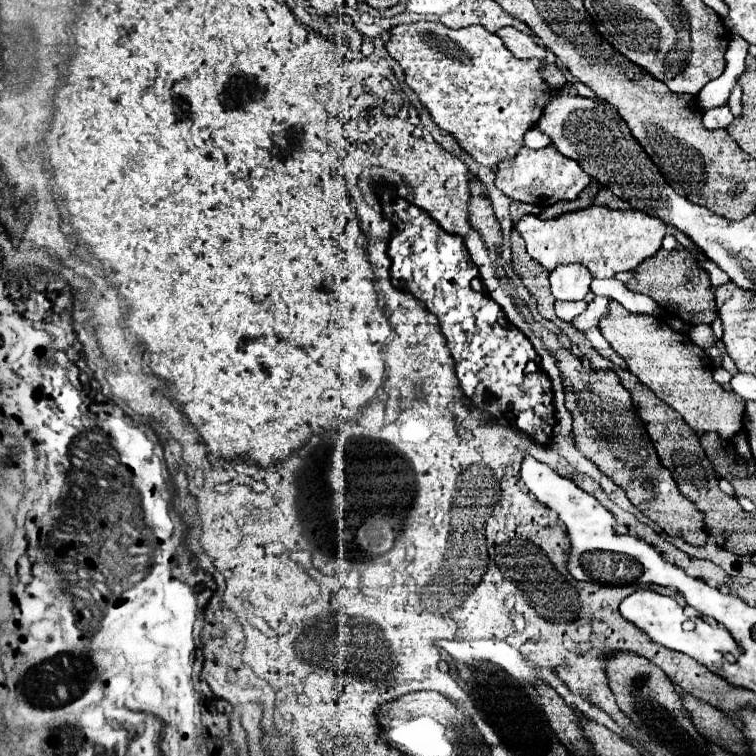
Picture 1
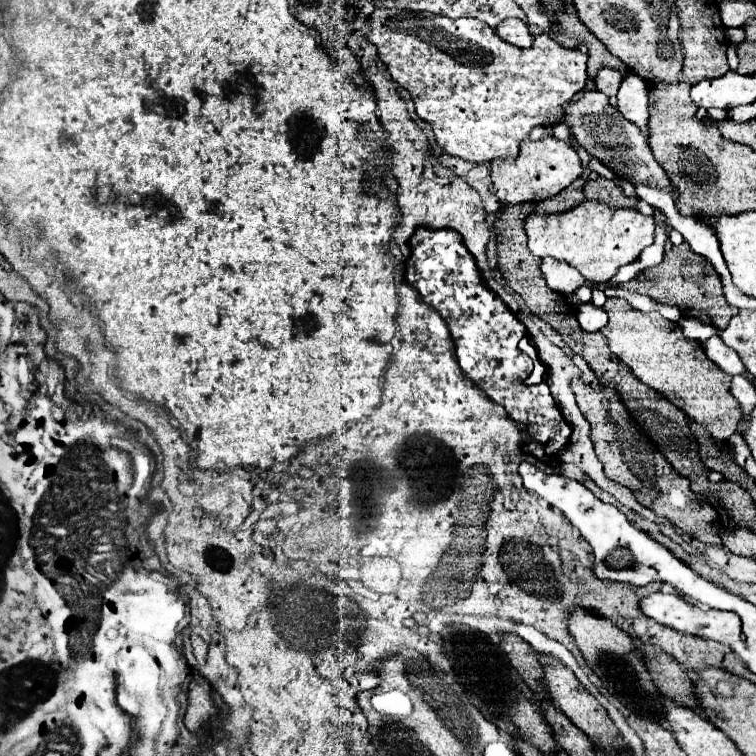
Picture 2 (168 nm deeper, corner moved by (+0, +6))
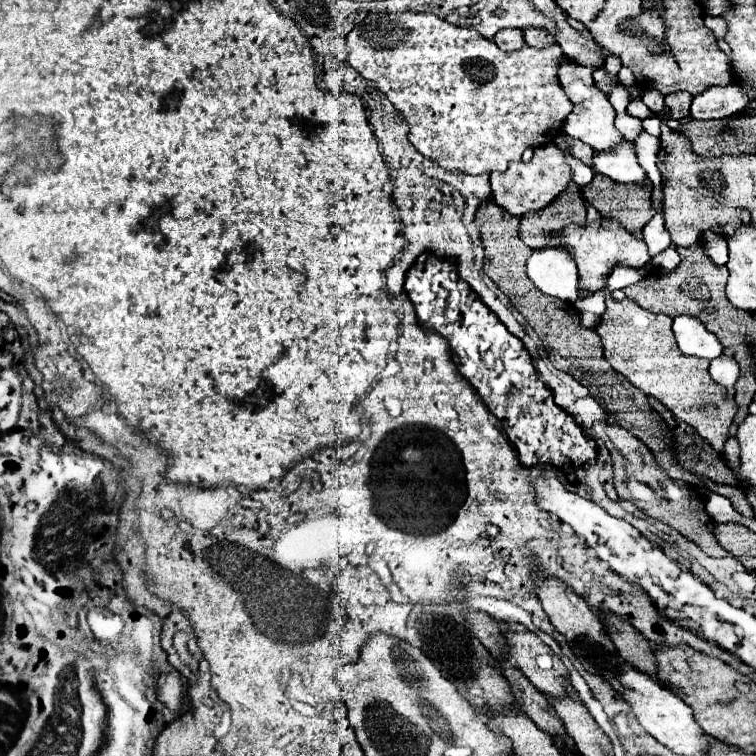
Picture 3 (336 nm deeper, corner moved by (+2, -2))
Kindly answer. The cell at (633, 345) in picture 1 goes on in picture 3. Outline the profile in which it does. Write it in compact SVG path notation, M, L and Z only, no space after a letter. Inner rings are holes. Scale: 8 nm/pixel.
M607 295L605 303L607 309L601 315L601 323L595 331L601 337L609 365L625 375L645 395L659 399L669 411L673 411L675 417L689 423L713 445L717 453L721 453L725 441L729 439L729 427L737 413L737 405L727 389L711 379L709 361L683 355L677 349L671 331L671 317L645 311L631 299L615 301L611 295Z

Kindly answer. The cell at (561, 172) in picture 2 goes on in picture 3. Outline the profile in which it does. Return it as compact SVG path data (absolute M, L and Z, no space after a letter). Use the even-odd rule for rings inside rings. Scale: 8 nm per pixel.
M547 143L541 147L535 147L531 161L519 161L511 163L505 173L491 173L491 193L493 201L503 207L511 215L523 215L529 211L539 211L547 207L567 185L573 181L571 167L565 163L563 151L555 143Z

